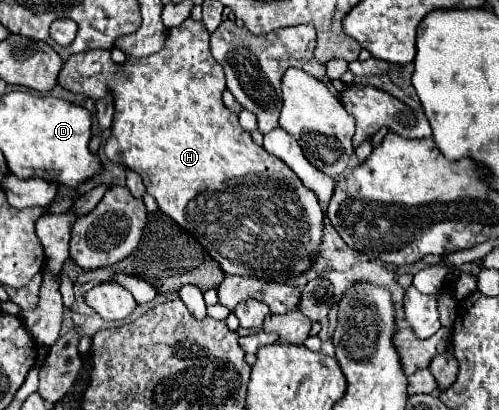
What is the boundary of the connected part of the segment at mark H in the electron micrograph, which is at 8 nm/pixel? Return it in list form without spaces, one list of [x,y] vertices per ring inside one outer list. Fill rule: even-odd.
[[[185,19],[179,27],[169,29],[165,47],[159,53],[115,65],[109,51],[95,49],[83,53],[85,61],[97,61],[97,65],[101,65],[101,71],[91,77],[93,83],[77,83],[79,73],[71,65],[65,65],[59,75],[59,85],[91,99],[101,99],[107,91],[115,93],[113,133],[104,145],[107,159],[123,163],[141,177],[147,177],[143,183],[147,193],[157,199],[159,209],[187,233],[193,233],[221,265],[225,275],[249,275],[283,283],[315,265],[323,245],[325,213],[315,193],[307,189],[281,159],[275,159],[275,155],[255,145],[251,133],[243,131],[239,125],[237,115],[223,105],[221,93],[225,89],[225,75],[221,65],[211,57],[209,37],[211,33],[203,21]],[[247,173],[255,173],[255,181],[245,181]]]

